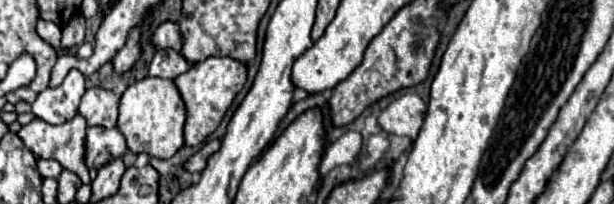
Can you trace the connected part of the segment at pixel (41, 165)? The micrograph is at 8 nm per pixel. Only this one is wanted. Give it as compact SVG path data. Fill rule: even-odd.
M39 159L37 169L43 177L59 177L59 173L63 171L63 167L53 159Z

